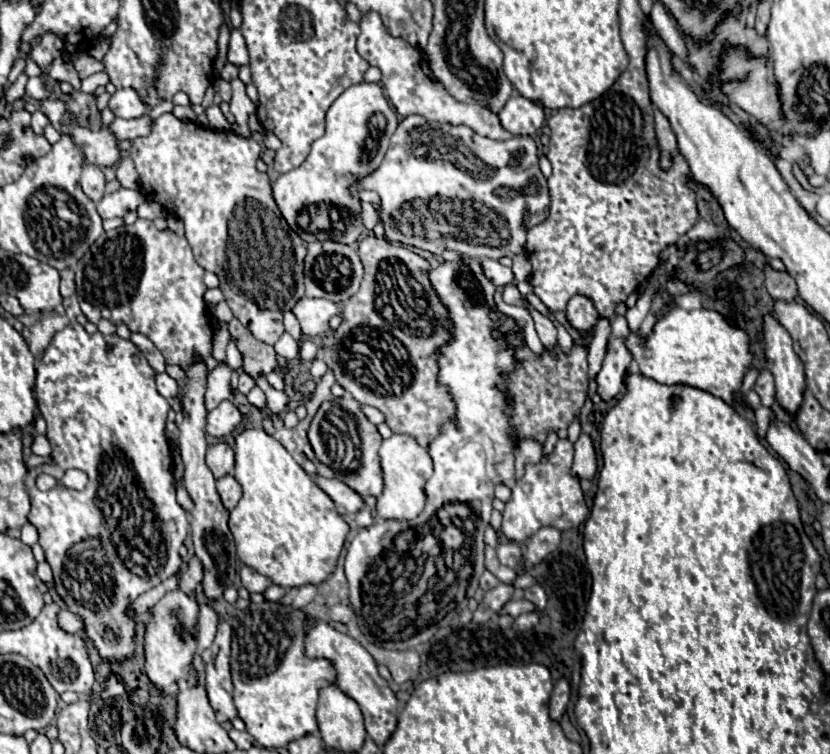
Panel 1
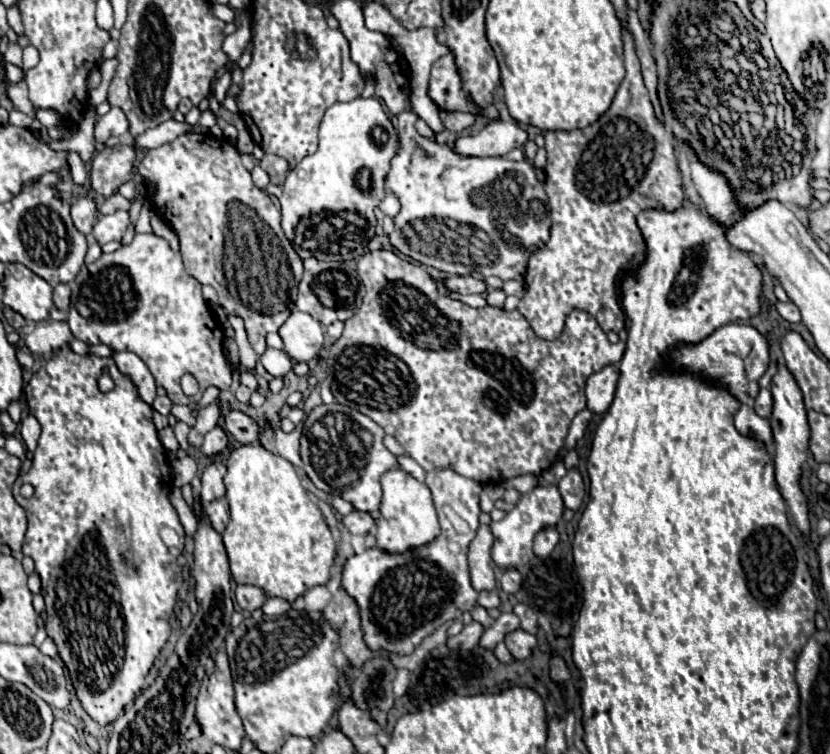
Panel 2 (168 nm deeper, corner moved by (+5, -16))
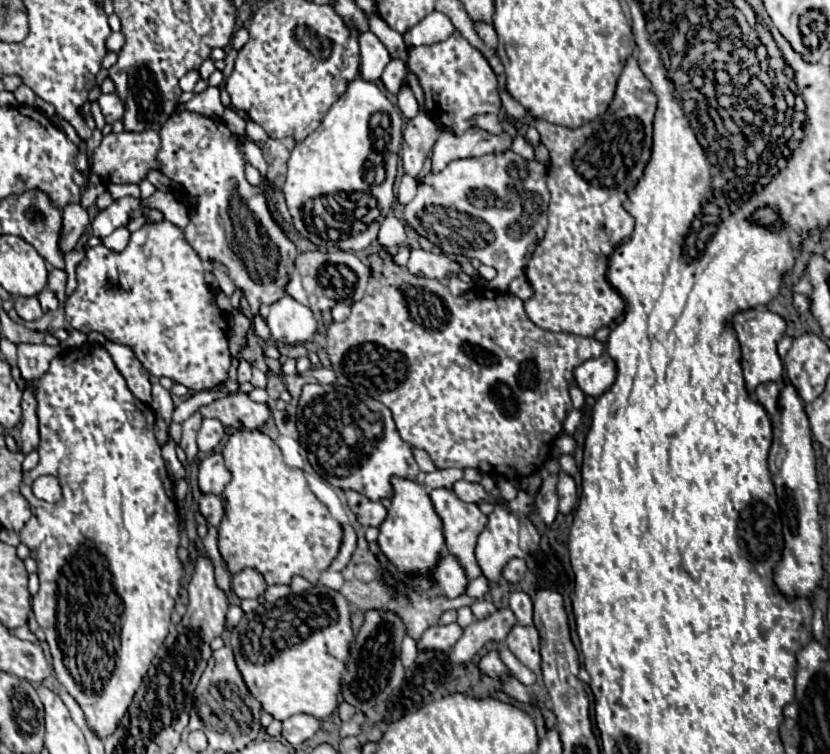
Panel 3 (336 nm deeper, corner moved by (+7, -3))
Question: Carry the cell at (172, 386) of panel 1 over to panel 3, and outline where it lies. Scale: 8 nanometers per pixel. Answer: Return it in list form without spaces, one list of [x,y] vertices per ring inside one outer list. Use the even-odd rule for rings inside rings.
[[[159,383],[153,385],[153,411],[167,423],[171,425],[171,415],[173,415],[173,399],[167,389],[163,389]]]

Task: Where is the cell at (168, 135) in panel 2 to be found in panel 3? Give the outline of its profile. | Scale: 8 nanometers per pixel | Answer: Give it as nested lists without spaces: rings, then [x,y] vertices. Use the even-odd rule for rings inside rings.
[[[207,87],[203,93],[195,95],[189,103],[179,105],[181,111],[201,111],[201,115],[213,115],[213,117],[221,117],[223,115],[223,105],[219,99],[221,89],[219,87]]]

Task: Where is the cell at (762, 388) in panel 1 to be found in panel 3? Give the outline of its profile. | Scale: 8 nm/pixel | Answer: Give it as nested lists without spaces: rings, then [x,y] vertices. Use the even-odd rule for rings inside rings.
[[[763,383],[763,385],[757,387],[757,391],[755,391],[757,401],[767,409],[769,415],[773,415],[773,413],[777,411],[779,393],[781,393],[781,383]]]

